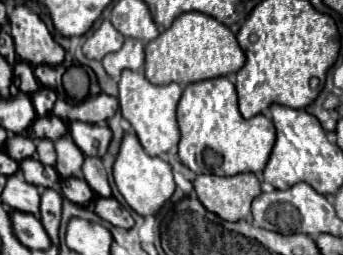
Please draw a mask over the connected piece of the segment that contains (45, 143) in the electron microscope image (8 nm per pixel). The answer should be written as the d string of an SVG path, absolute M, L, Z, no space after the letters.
M35 139L35 153L37 153L37 159L43 163L43 165L55 165L55 145L53 141L49 139Z

